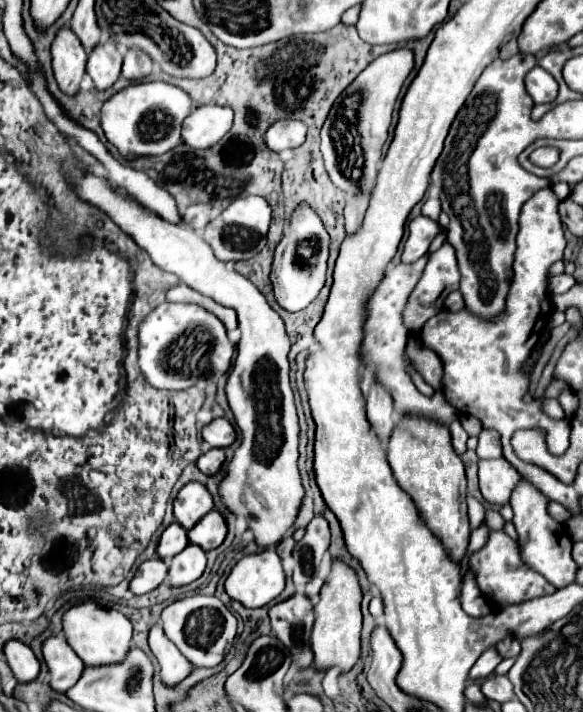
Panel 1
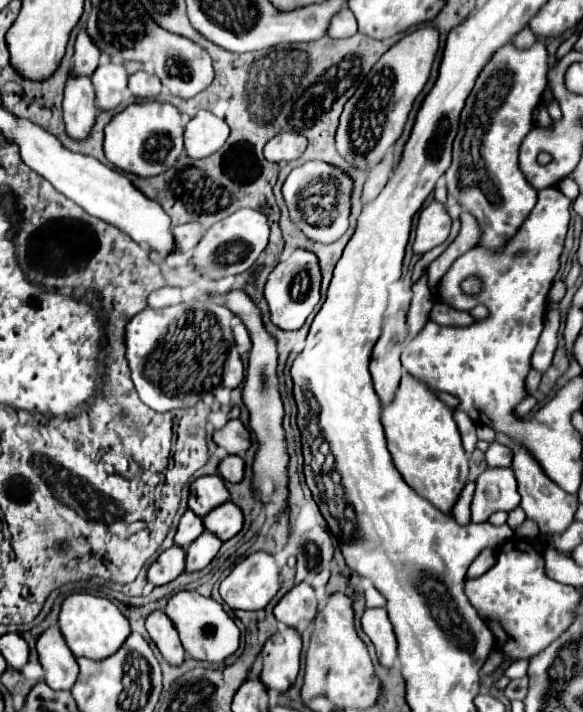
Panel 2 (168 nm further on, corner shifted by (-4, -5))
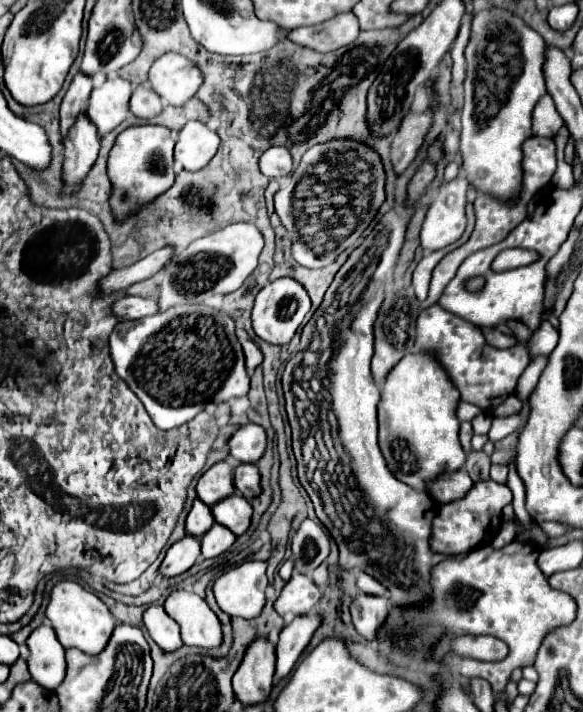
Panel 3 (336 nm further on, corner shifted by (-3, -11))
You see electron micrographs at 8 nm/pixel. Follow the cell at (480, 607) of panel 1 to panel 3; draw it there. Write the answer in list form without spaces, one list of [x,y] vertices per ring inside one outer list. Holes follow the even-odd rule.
[[[515,520],[502,522],[500,529],[491,544],[493,548],[501,549],[507,543],[511,543],[512,541],[514,541],[516,535],[515,527]]]

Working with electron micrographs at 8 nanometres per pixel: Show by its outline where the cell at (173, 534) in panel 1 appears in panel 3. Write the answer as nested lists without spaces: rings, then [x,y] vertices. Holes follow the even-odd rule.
[[[195,498],[193,508],[187,516],[187,532],[191,536],[199,538],[199,536],[203,536],[203,532],[207,532],[213,526],[213,522],[215,522],[215,518],[211,514],[211,508],[205,502],[201,502],[199,498]]]

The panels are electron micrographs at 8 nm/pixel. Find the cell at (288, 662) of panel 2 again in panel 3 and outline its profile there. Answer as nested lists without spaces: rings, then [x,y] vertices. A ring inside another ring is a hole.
[[[305,614],[297,616],[291,624],[287,624],[277,642],[277,672],[275,678],[285,678],[293,670],[295,662],[299,660],[305,646],[311,642],[315,630],[321,626],[319,614]]]

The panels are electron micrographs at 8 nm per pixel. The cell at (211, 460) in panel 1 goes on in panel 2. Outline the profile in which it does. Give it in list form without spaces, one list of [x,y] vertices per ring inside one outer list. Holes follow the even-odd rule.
[[[226,456],[218,466],[218,474],[226,482],[240,482],[244,476],[244,460],[240,456]]]

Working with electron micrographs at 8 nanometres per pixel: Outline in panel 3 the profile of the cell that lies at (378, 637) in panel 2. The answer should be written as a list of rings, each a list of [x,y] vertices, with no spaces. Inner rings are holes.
[[[359,592],[351,602],[351,616],[357,632],[373,642],[373,632],[377,632],[377,624],[385,620],[385,612],[389,612],[389,600],[385,596],[371,596]]]

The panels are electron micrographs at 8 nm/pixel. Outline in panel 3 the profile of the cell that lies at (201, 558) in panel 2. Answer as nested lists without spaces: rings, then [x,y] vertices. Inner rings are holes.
[[[215,522],[211,526],[211,530],[207,530],[201,536],[201,556],[203,558],[215,558],[215,556],[223,554],[233,542],[235,542],[235,534],[229,528]]]

